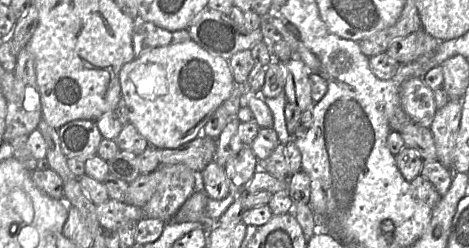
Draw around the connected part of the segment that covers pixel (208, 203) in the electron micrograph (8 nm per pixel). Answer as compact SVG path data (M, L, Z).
M204 190L193 193L181 206L178 212L167 222L196 221L203 224L204 231L208 232L218 225L218 219L235 200L233 194L228 194L224 199L209 198Z

